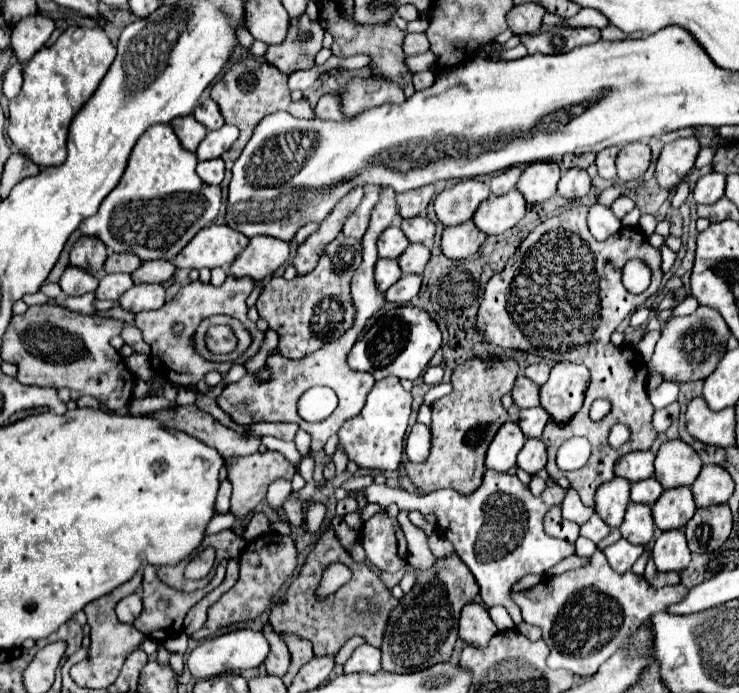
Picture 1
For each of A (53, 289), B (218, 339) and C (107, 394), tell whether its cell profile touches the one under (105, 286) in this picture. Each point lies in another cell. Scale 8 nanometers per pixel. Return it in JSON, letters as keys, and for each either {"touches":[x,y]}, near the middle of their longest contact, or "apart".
{"A":"apart","B":"apart","C":"apart"}

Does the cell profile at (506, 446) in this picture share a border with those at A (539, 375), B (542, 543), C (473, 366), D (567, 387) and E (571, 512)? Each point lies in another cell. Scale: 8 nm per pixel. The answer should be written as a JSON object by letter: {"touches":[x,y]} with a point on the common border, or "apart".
{"A":"apart","B":{"touches":[496,470]},"C":{"touches":[490,443]},"D":"apart","E":"apart"}

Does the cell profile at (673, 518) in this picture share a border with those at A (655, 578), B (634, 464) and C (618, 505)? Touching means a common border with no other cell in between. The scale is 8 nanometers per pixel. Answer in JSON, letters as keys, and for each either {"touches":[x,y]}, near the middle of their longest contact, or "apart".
{"A":"apart","B":"apart","C":"apart"}

